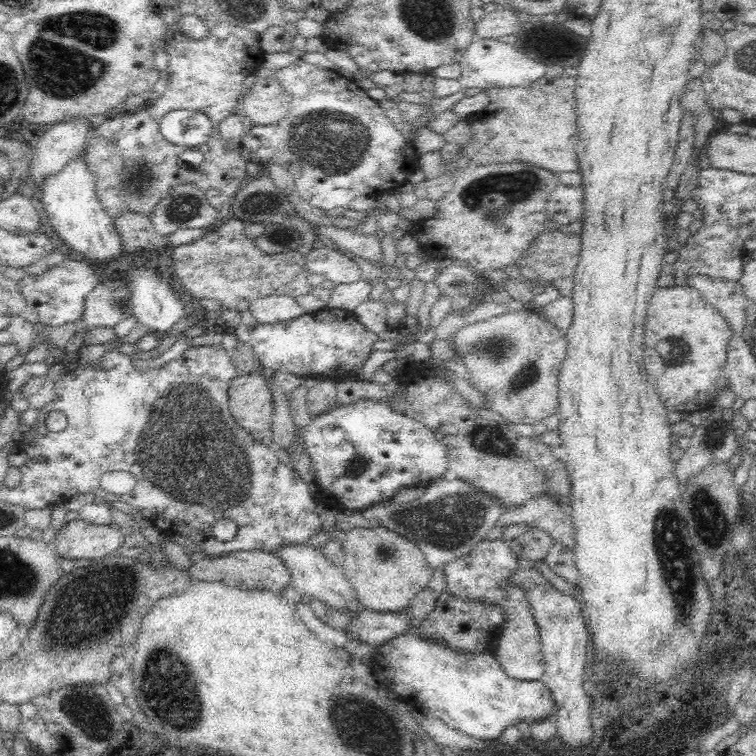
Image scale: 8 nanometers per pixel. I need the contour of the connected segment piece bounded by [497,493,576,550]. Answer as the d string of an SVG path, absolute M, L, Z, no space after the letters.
M544 493L534 495L520 506L504 510L497 524L506 528L513 524L530 523L544 530L553 540L563 542L567 548L574 550L575 527L569 513L568 507Z

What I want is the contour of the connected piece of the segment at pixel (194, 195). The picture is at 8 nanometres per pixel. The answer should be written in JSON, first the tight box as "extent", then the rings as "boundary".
{"extent":[149,184,219,237],"boundary":[[[194,184],[170,188],[149,217],[156,232],[165,237],[180,228],[203,229],[219,223],[218,210],[208,204],[205,193]]]}

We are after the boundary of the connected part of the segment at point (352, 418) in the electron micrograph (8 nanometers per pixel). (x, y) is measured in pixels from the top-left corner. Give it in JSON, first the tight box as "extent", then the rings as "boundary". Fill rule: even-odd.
{"extent":[303,399,449,510],"boundary":[[[360,399],[311,417],[309,424],[303,428],[303,442],[304,452],[315,464],[319,488],[326,496],[336,499],[338,504],[354,510],[388,501],[400,492],[400,488],[426,485],[434,478],[447,474],[449,458],[446,447],[438,442],[426,425],[418,419],[392,410],[386,401]]]}

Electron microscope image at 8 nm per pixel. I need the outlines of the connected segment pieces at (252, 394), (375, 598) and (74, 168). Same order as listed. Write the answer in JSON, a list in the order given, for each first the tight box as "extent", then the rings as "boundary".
[{"extent":[229,371,273,446],"boundary":[[[262,371],[238,375],[230,381],[229,409],[234,420],[254,439],[272,446],[271,416],[273,398],[267,377]]]},{"extent":[340,527,435,612],"boundary":[[[383,527],[378,528],[354,528],[346,531],[340,540],[345,553],[345,560],[340,569],[347,578],[363,609],[370,609],[378,612],[402,612],[410,606],[410,600],[422,590],[428,588],[431,576],[435,569],[428,565],[426,558],[418,546],[396,532]]]},{"extent":[39,157,124,269],"boundary":[[[84,157],[70,160],[53,175],[44,180],[39,199],[50,226],[58,233],[60,240],[86,258],[96,260],[93,266],[98,269],[97,264],[110,264],[124,254],[114,221],[97,198],[95,177],[88,169]]]}]

